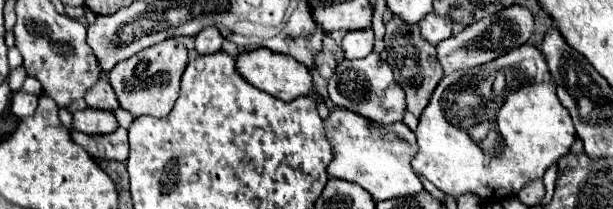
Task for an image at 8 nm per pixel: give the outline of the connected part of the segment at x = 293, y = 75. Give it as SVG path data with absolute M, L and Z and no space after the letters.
M258 48L246 54L240 54L236 58L236 68L240 70L242 76L246 76L246 80L256 86L262 92L268 92L270 96L276 96L284 102L294 100L296 96L308 96L312 94L312 76L308 72L308 68L304 68L304 64L298 64L296 60L292 60L290 56L280 56L274 52L268 52L268 48Z

